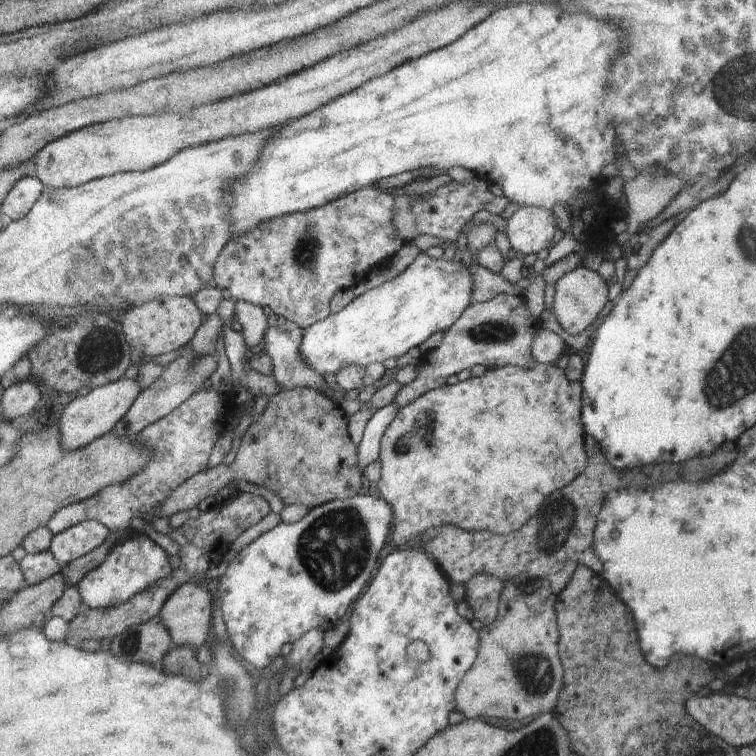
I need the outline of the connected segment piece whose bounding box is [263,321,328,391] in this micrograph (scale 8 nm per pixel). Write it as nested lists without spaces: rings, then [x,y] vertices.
[[[271,321],[265,331],[263,337],[264,352],[270,356],[273,363],[272,377],[277,381],[277,384],[282,389],[300,389],[301,387],[309,387],[312,389],[326,390],[328,385],[305,361],[300,353],[300,346],[302,345],[304,334],[303,331],[292,322],[282,322],[282,324],[275,324]]]

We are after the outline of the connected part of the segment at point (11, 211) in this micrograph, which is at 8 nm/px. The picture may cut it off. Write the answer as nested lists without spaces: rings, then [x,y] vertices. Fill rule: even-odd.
[[[33,173],[22,178],[16,184],[16,187],[12,188],[11,194],[4,202],[6,216],[14,218],[15,221],[26,218],[34,209],[38,200],[42,198],[46,188],[44,182]]]

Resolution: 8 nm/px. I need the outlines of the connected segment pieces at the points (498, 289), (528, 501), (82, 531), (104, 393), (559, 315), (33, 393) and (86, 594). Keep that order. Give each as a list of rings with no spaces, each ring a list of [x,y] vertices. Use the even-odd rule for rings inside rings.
[[[477,262],[472,263],[471,272],[474,274],[475,289],[472,294],[473,302],[487,302],[498,294],[521,295],[526,294],[526,289],[520,289],[506,281],[500,273],[492,273]]]
[[[552,363],[531,368],[504,366],[488,368],[482,378],[471,377],[454,386],[433,389],[411,405],[400,407],[382,436],[378,458],[382,463],[382,476],[375,484],[378,496],[392,507],[396,506],[392,540],[403,547],[428,526],[436,528],[438,524],[456,524],[463,530],[490,531],[498,535],[514,533],[522,524],[527,525],[548,494],[575,481],[587,468],[587,454],[582,448],[580,394],[580,382],[570,382],[564,370]],[[416,438],[422,446],[416,446]]]
[[[88,520],[56,535],[51,552],[65,567],[102,547],[111,534],[111,528],[102,522]]]
[[[126,378],[126,380],[121,379],[118,383],[96,387],[87,396],[79,396],[70,402],[65,408],[60,422],[66,448],[78,450],[78,448],[89,446],[98,438],[112,433],[141,394],[141,390],[137,379],[128,380]]]
[[[583,266],[573,269],[565,276],[562,276],[554,284],[554,305],[551,308],[558,324],[568,333],[577,335],[584,331],[590,322],[598,316],[600,308],[606,304],[606,284],[602,286],[602,280],[597,272]]]
[[[32,377],[18,381],[5,390],[2,411],[6,420],[16,420],[22,416],[34,416],[36,406],[45,404],[45,392],[42,386]]]
[[[131,534],[104,562],[103,566],[92,570],[79,583],[81,596],[89,607],[102,609],[116,607],[130,601],[136,594],[143,593],[145,589],[156,584],[164,578],[172,576],[167,554],[158,543],[145,534]]]

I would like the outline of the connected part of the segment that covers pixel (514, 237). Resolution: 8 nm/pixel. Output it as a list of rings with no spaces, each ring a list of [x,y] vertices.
[[[525,205],[508,220],[505,233],[514,255],[534,254],[550,247],[556,234],[556,216],[552,210]]]

